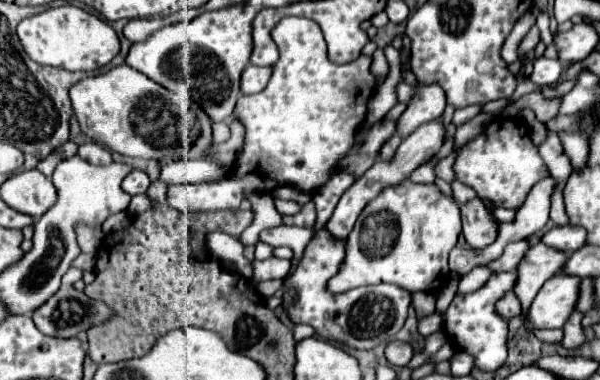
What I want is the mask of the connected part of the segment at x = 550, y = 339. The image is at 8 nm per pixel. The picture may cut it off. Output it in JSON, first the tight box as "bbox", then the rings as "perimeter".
{"bbox":[535,329,563,343],"perimeter":[[[535,329],[535,337],[545,343],[555,343],[563,339],[563,331],[561,329]]]}

